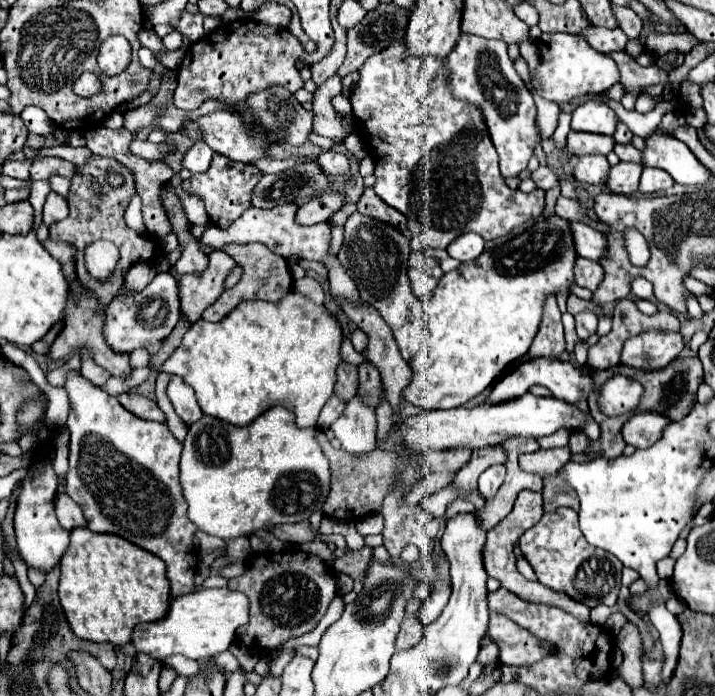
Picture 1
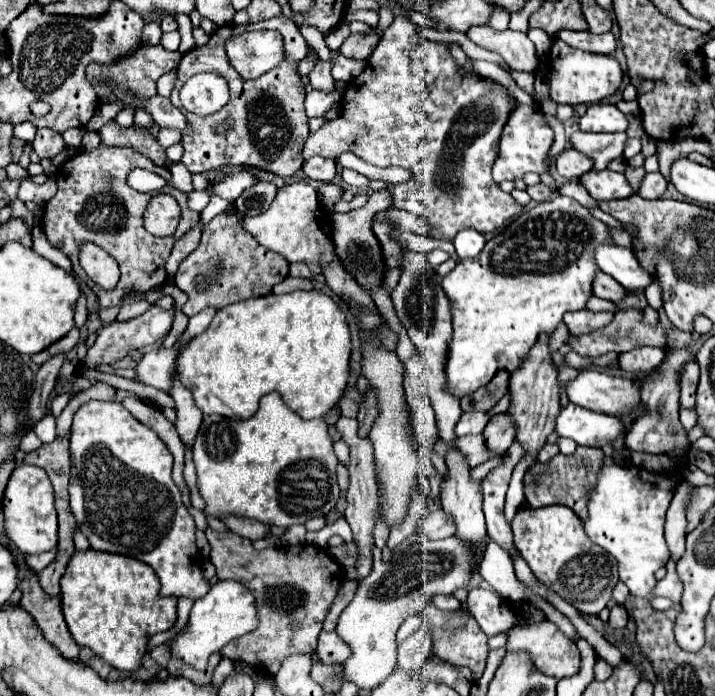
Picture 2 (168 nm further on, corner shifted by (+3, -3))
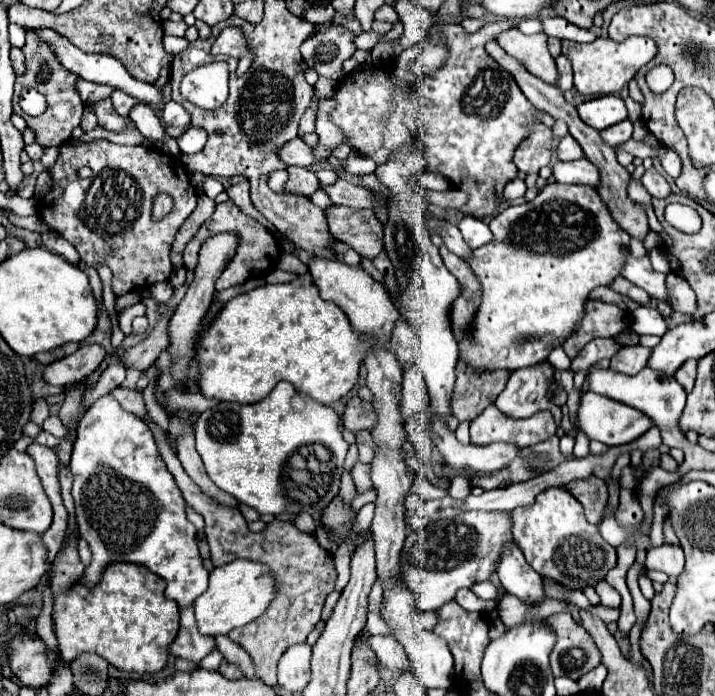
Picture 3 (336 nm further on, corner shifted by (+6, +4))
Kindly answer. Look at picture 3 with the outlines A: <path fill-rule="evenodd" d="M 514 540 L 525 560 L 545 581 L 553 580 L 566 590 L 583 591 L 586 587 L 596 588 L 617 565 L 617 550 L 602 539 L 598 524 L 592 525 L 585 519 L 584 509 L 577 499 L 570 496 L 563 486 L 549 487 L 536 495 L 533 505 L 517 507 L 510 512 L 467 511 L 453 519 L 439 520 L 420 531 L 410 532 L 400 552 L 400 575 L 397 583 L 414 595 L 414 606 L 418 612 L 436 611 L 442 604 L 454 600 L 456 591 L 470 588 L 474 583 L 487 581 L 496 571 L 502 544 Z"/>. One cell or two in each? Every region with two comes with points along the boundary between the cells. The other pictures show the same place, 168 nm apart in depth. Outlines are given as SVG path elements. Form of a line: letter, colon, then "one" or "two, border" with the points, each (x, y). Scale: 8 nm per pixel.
A: two, border (510, 512), (510, 526), (512, 539)

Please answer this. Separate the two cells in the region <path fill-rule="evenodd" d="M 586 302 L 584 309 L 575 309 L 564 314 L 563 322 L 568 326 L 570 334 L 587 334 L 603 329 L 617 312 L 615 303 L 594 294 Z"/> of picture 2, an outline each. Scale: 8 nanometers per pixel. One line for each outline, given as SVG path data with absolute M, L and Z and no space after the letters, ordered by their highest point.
M590 296L590 298L586 301L586 308L592 312L613 312L615 314L617 312L616 304L612 301L604 300L603 298L598 298L597 296Z
M586 307L584 309L575 309L567 311L563 316L563 322L568 326L570 334L580 335L595 332L603 329L612 321L613 312L592 312Z

